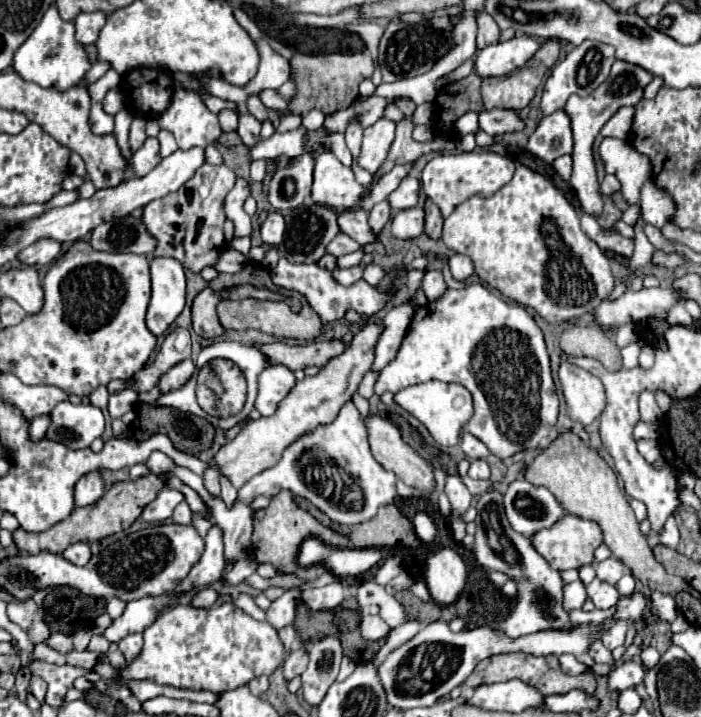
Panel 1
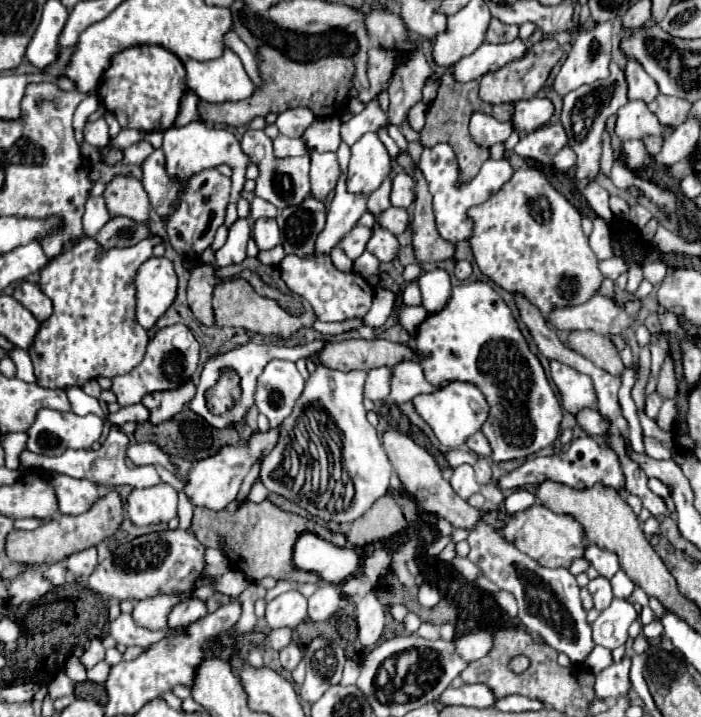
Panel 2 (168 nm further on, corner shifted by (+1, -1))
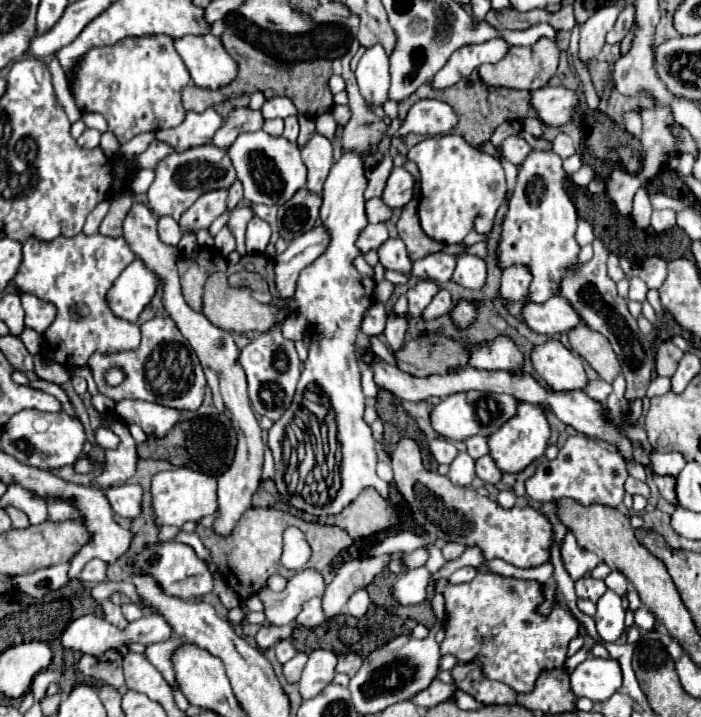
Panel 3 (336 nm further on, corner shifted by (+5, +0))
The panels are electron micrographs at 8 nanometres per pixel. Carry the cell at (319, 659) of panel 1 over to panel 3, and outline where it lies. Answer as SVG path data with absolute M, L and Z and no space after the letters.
M315 649L309 653L309 661L303 669L299 681L299 693L303 699L313 699L319 695L335 677L337 655L327 649Z

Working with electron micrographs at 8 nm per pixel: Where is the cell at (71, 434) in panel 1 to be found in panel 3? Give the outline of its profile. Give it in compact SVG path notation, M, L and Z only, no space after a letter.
M23 409L15 413L11 421L3 427L1 449L25 465L53 471L57 467L71 465L81 455L85 441L87 441L87 433L81 419L71 417L63 411L45 413L35 409Z

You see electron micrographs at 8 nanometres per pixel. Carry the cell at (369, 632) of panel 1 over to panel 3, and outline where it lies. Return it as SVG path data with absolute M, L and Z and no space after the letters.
M361 589L361 591L357 591L357 593L349 599L349 603L347 603L347 613L353 615L353 617L363 617L363 615L367 613L369 605L371 605L371 599L369 599L367 591Z

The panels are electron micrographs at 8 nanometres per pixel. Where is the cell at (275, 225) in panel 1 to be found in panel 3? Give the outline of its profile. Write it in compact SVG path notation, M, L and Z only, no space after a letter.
M253 217L247 225L247 233L245 233L245 245L247 245L247 253L249 255L259 255L265 253L269 239L271 239L271 225L267 221L263 221L261 217Z

